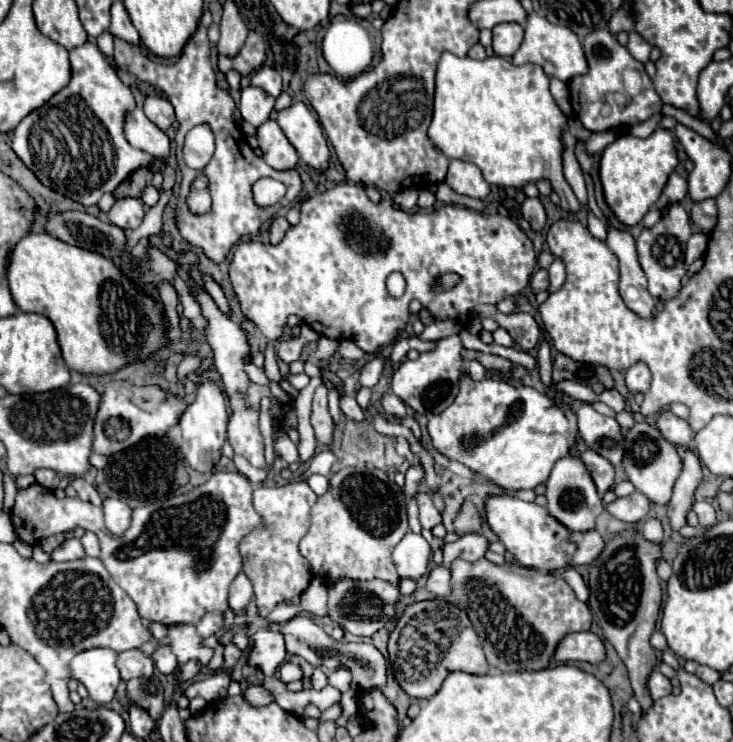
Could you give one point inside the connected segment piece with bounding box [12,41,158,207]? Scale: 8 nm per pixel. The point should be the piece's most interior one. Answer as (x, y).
(75, 144)

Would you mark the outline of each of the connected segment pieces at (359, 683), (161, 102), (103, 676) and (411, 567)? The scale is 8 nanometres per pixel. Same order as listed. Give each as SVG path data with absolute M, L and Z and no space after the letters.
M296 615L294 619L286 621L284 625L280 625L280 633L284 635L286 641L286 649L290 655L300 655L306 661L310 661L312 665L318 667L328 667L328 669L336 669L336 667L346 667L352 671L352 689L356 693L360 693L362 689L370 689L376 687L380 689L386 683L386 659L382 657L382 653L370 645L370 643L342 643L342 641L334 641L330 635L324 633L322 627L318 627L316 623L312 623L308 617Z
M146 97L146 101L144 101L144 113L162 131L166 131L174 123L174 109L172 109L172 103L166 101L166 99Z
M88 649L70 661L72 677L84 683L90 697L100 705L106 705L116 697L120 685L116 657L118 653L112 649Z
M408 531L404 539L394 547L392 559L400 579L408 577L412 581L418 581L428 571L430 545L422 535L414 535L412 531Z

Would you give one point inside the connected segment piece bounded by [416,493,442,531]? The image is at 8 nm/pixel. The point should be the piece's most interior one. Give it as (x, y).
(429, 516)

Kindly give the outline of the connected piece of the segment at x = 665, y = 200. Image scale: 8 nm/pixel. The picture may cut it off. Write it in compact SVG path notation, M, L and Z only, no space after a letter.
M672 173L672 175L668 177L668 183L666 183L666 187L664 187L664 191L662 191L658 203L660 203L660 205L680 203L680 201L684 199L686 191L688 191L688 183L686 183L686 179L680 177L678 173Z

